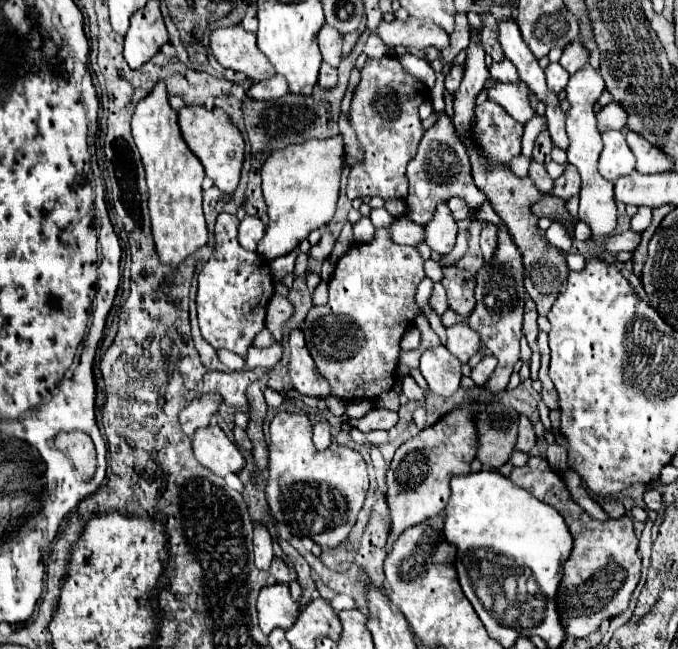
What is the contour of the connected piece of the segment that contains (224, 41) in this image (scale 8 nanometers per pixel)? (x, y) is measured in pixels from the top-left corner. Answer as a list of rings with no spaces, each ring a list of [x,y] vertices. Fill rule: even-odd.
[[[241,25],[211,31],[209,47],[219,65],[245,73],[251,81],[263,81],[275,75],[271,63],[257,47],[255,33],[245,31]]]

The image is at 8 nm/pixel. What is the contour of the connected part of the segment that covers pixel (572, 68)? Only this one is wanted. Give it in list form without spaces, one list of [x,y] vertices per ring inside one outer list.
[[[573,41],[563,49],[559,63],[561,63],[563,69],[567,69],[573,75],[579,67],[583,67],[587,63],[587,51],[581,47],[579,41]]]

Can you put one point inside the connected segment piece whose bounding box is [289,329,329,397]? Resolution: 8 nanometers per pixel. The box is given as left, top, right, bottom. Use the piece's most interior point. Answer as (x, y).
(304, 375)

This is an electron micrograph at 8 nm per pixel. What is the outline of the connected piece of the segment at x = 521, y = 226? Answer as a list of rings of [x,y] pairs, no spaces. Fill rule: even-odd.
[[[473,151],[473,153],[469,153],[469,157],[471,157],[471,165],[473,165],[473,183],[477,185],[477,189],[481,189],[487,195],[493,209],[499,213],[499,217],[507,225],[509,233],[513,233],[515,245],[523,253],[525,289],[531,295],[531,299],[535,301],[539,315],[547,315],[551,305],[559,297],[559,293],[565,291],[569,269],[567,269],[563,253],[557,247],[547,243],[547,239],[541,235],[541,231],[537,227],[537,217],[533,217],[533,213],[529,211],[529,207],[533,205],[533,201],[537,201],[541,197],[541,193],[537,191],[537,187],[533,185],[533,181],[529,177],[519,179],[507,167],[503,167],[501,171],[481,171],[481,155],[477,155],[477,151]]]

